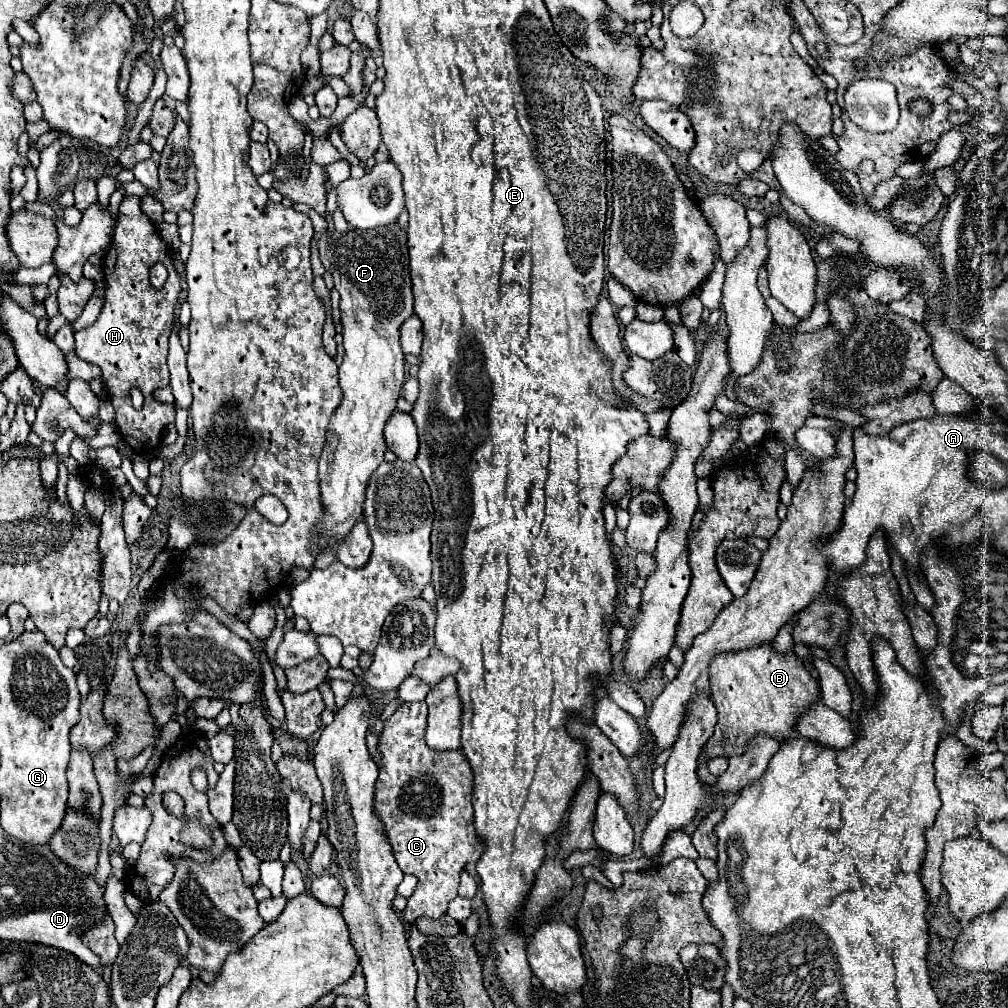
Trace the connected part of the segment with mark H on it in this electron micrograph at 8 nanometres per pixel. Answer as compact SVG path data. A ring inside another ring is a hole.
M124 197L120 215L116 221L114 241L104 255L104 283L106 303L94 325L74 333L76 355L92 365L98 365L106 385L108 399L114 407L114 423L126 445L136 453L148 453L160 447L164 431L174 423L174 407L160 403L154 391L168 385L168 333L174 323L174 309L182 291L180 277L168 253L168 245L160 239L156 227L140 209L140 197ZM160 261L168 269L168 281L158 291L148 281L150 267ZM138 387L144 395L144 407L138 411L132 407L130 389Z

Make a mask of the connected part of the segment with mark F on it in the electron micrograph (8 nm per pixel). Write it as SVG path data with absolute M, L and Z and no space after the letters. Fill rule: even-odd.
M390 223L388 227L366 231L334 231L330 239L328 245L328 233L324 233L318 239L318 249L324 267L332 269L334 287L340 293L346 353L338 373L344 399L330 419L320 457L320 491L326 517L324 523L320 523L322 537L316 539L316 551L322 551L326 545L336 547L356 525L368 479L384 461L386 443L382 429L396 409L396 399L404 383L400 325L414 313L406 229L398 223ZM332 539L336 541L332 543Z

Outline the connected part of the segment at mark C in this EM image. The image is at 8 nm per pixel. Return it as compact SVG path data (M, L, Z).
M402 703L394 715L384 723L384 731L380 737L380 775L374 791L374 813L382 821L388 843L392 845L392 853L396 857L402 873L410 873L418 877L418 887L408 899L406 909L400 913L404 923L414 923L418 917L442 917L450 899L458 895L460 871L466 863L476 863L484 851L476 831L474 831L474 807L470 803L472 795L472 767L468 759L460 751L436 751L428 749L424 741L426 729L426 703Z

